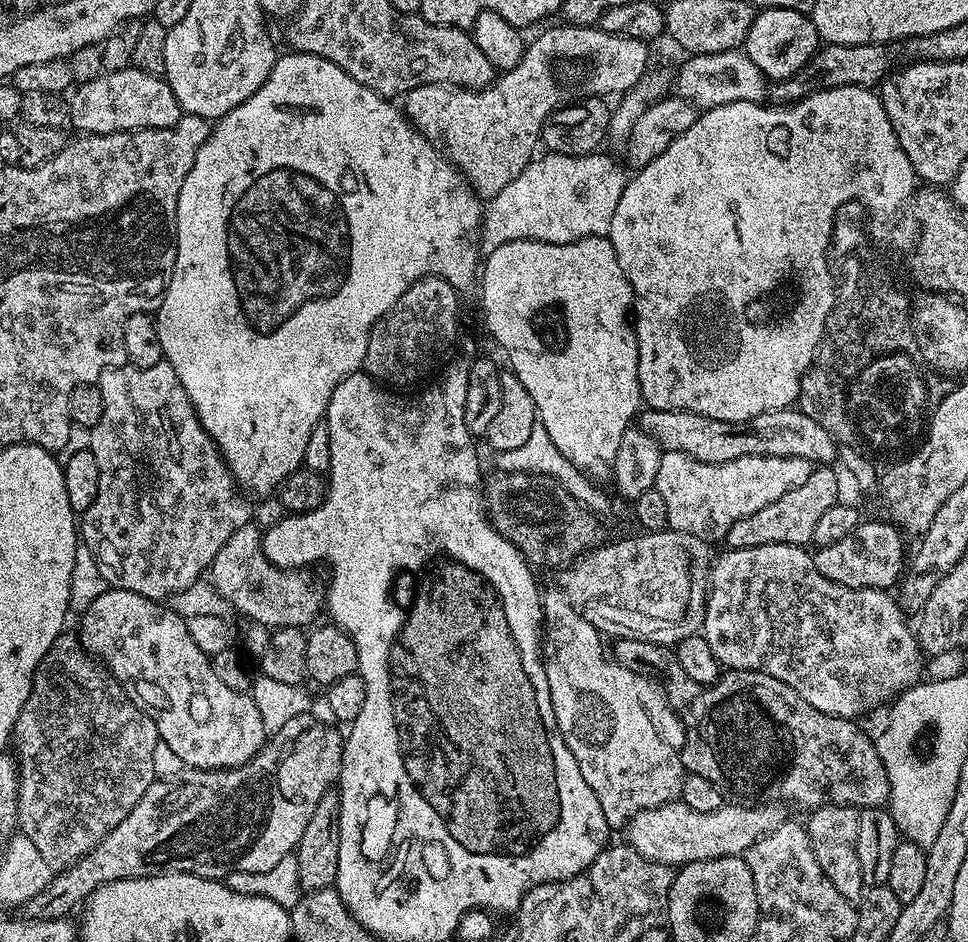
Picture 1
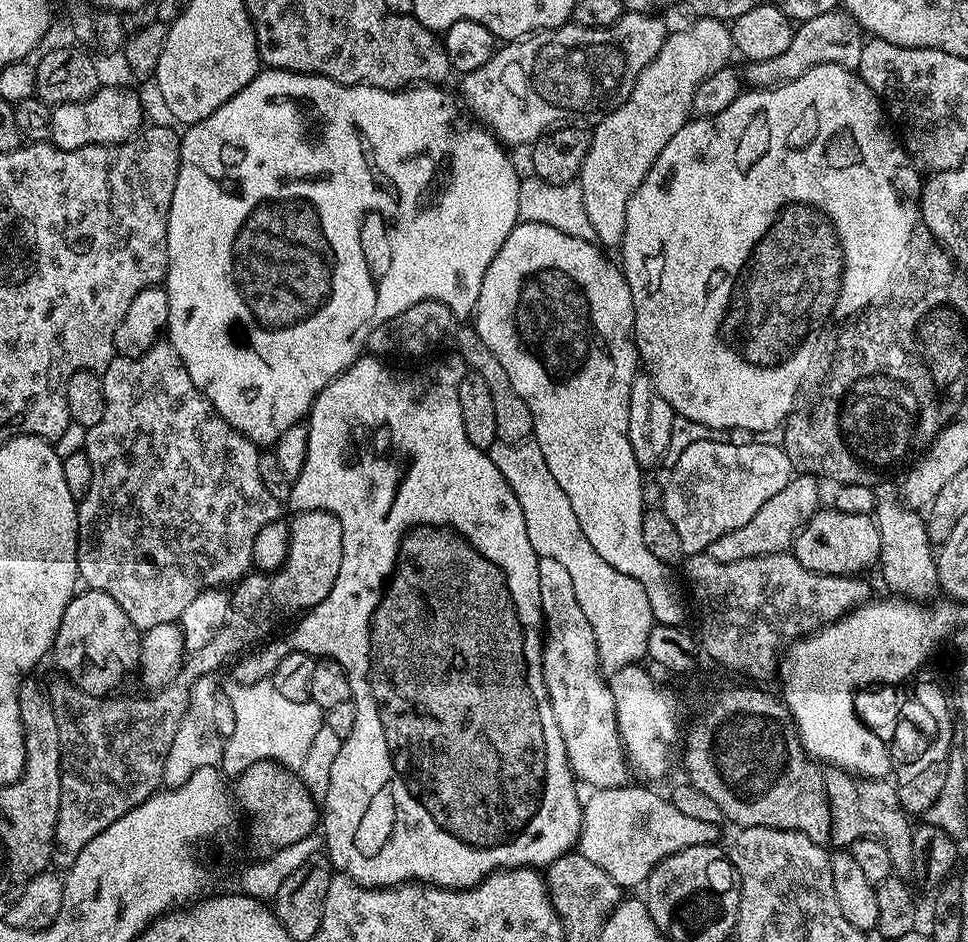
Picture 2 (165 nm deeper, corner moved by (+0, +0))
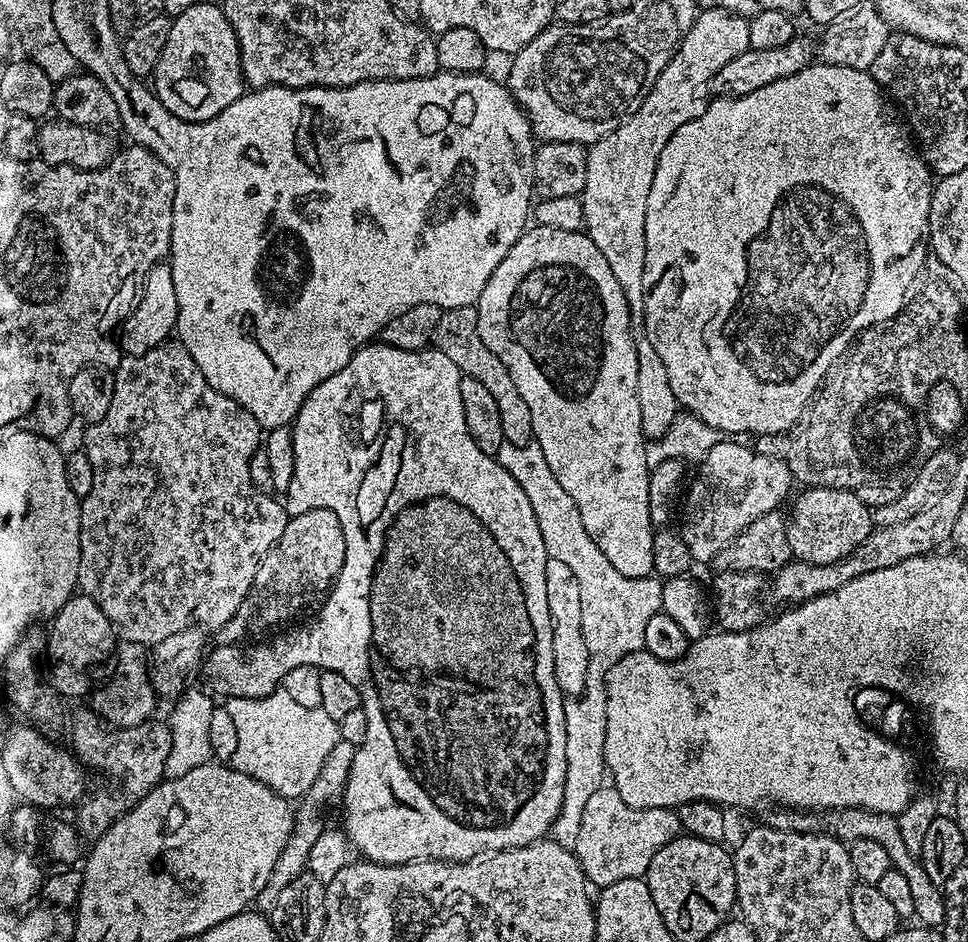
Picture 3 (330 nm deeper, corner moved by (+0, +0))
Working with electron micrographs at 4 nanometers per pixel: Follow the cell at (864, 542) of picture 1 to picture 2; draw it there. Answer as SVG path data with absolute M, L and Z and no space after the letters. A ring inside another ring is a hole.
M828 506L814 513L808 525L797 534L794 555L797 562L811 572L823 576L855 577L879 561L880 531L871 515L840 512Z

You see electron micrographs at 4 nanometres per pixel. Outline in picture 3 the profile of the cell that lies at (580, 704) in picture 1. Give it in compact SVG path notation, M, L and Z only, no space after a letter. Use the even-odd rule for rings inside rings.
M551 558L546 562L546 594L542 604L548 607L548 620L552 623L552 676L561 688L557 689L569 697L579 697L588 677L588 651L582 634L582 598L578 598L578 578L574 578L566 562Z

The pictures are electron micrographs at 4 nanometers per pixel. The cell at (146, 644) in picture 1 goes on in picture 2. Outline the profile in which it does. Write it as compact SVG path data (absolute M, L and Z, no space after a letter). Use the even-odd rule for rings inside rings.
M84 590L72 597L66 606L66 614L62 614L62 622L58 626L56 640L52 644L51 655L56 656L56 664L61 668L63 675L71 680L73 684L91 696L107 697L116 688L116 683L123 678L127 672L135 673L140 663L142 651L142 636L130 622L126 610L110 598L110 594L95 590Z

